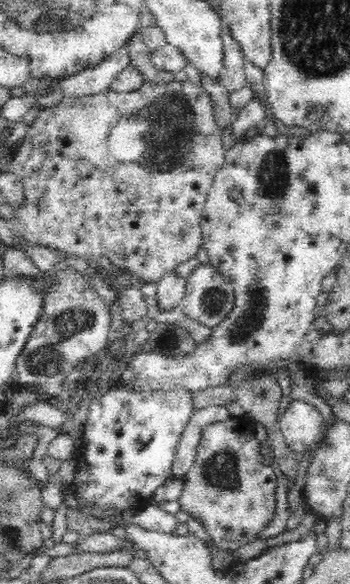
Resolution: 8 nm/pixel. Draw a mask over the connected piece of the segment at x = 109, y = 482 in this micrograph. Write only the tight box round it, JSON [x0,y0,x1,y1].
[71,388,194,511]

